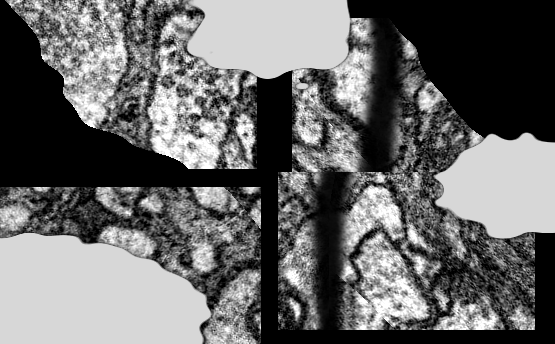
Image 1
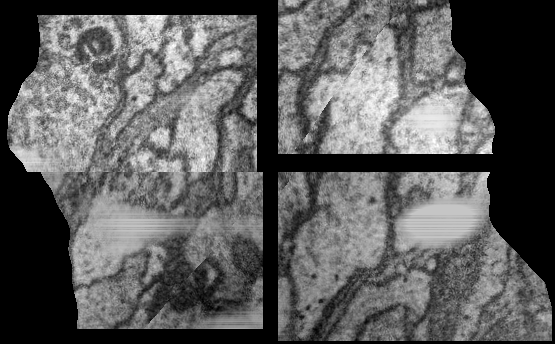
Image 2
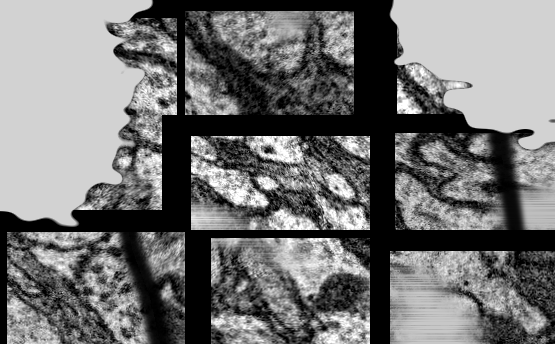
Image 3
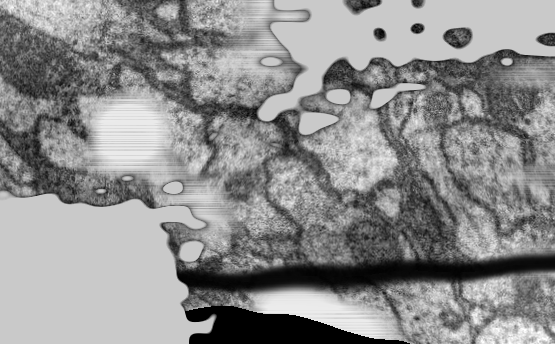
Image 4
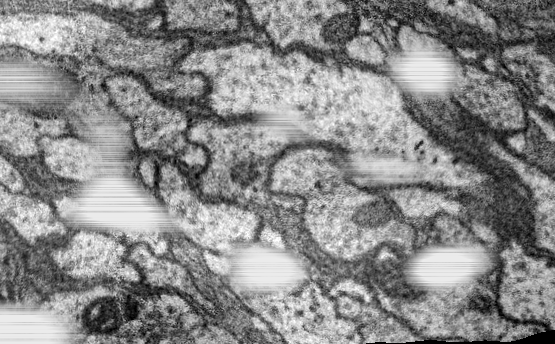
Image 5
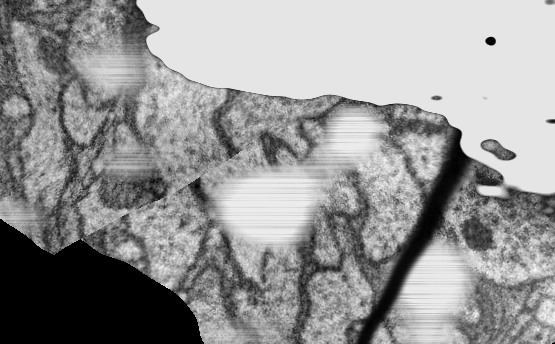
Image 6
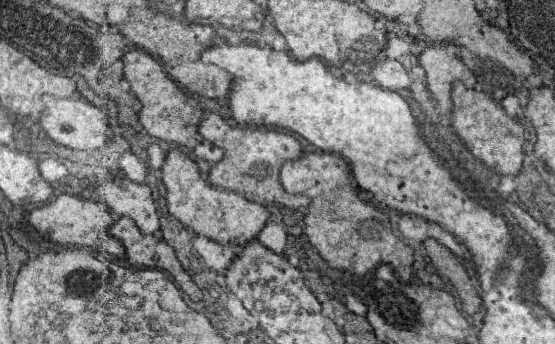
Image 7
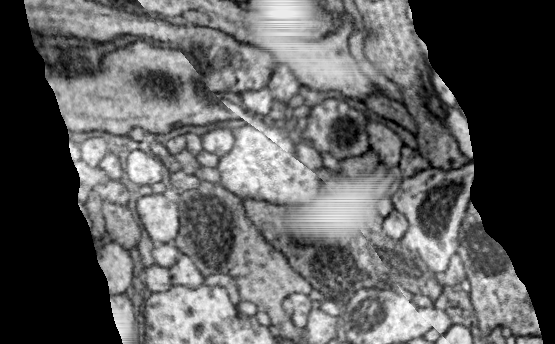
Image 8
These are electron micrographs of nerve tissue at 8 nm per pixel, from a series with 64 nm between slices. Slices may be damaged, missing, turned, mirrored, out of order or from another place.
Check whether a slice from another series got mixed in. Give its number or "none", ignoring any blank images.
8

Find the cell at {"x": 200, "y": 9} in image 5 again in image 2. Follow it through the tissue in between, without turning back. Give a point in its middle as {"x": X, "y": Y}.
{"x": 438, "y": 33}

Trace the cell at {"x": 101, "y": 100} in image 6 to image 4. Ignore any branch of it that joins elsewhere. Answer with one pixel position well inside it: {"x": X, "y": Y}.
{"x": 484, "y": 160}

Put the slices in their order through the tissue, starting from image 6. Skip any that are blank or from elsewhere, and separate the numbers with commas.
6, 3, 7, 5, 2, 1, 4

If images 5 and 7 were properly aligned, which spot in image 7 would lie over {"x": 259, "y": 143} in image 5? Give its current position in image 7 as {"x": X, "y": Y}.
{"x": 269, "y": 144}

